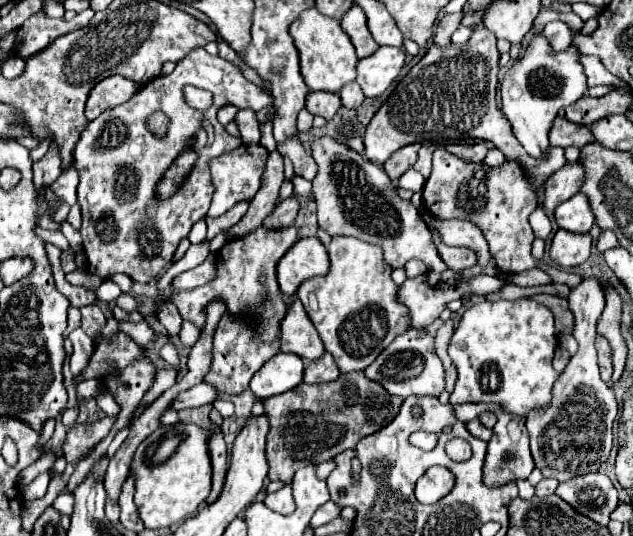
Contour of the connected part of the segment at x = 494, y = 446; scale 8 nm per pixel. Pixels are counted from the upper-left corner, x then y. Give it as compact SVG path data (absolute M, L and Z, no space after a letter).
M482 404L482 410L490 410L496 412L498 422L494 426L494 434L488 442L488 452L486 452L486 460L484 460L484 484L488 488L498 488L502 484L510 484L514 480L520 478L528 478L530 472L534 470L534 460L530 456L530 446L528 446L528 430L524 426L524 418L520 416L510 416L506 414L502 408L494 406L494 404Z

